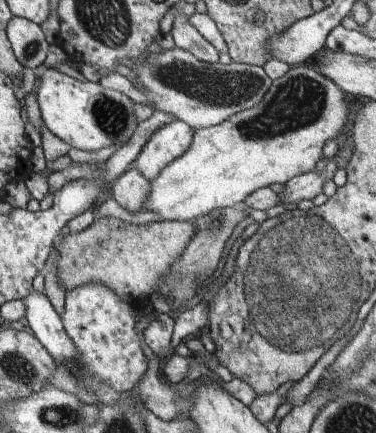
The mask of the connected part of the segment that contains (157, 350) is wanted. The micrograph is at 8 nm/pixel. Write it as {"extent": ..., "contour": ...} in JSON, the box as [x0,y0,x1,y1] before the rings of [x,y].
{"extent":[145,313,174,358],"contour":[[[156,313],[157,318],[153,319],[145,329],[145,343],[151,348],[155,355],[163,358],[166,354],[172,355],[172,336],[174,335],[174,317],[171,314]]]}

